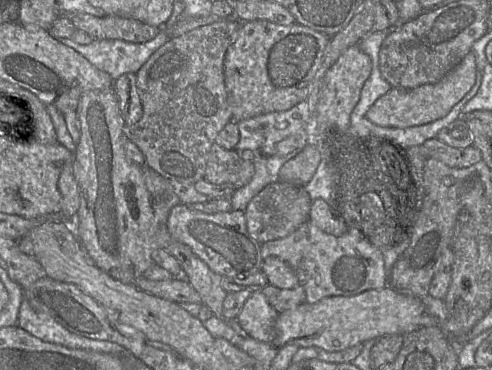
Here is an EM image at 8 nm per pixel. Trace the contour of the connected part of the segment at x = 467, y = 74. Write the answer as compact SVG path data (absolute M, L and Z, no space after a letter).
M471 50L437 83L424 84L413 89L391 88L369 108L366 118L378 126L393 128L408 128L436 121L445 117L472 89L476 82L476 73L476 57Z

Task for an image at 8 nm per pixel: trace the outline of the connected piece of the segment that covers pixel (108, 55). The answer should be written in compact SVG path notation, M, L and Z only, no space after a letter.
M162 28L155 38L145 43L131 43L118 39L94 39L90 44L81 45L70 38L56 35L52 37L74 49L97 69L108 73L114 81L125 73L136 74L149 57L170 40Z

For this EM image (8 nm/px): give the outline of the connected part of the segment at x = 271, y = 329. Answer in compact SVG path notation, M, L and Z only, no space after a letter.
M256 291L246 300L236 319L250 337L271 343L277 335L278 315L262 291Z

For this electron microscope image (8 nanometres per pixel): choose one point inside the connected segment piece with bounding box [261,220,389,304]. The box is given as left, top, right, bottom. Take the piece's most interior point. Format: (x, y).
(326, 265)

